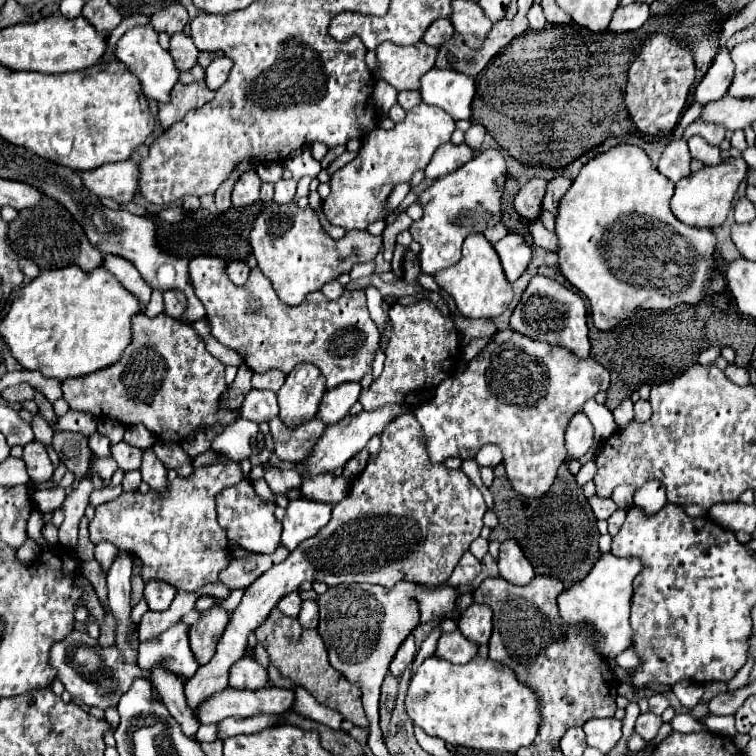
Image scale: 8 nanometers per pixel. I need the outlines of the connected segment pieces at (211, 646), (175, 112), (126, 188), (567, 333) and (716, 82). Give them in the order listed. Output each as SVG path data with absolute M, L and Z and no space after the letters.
M215 605L207 615L203 615L195 625L189 627L189 643L195 653L195 659L205 665L215 655L217 641L221 639L229 623L229 613Z
M205 81L197 83L177 83L171 91L169 103L159 103L159 121L163 129L169 129L175 121L181 121L187 111L199 109L215 97L215 91L207 87Z
M117 161L81 173L83 187L97 197L109 197L115 203L129 203L137 191L137 163Z
M535 275L521 295L521 301L513 309L511 329L551 345L561 345L573 351L577 357L589 355L589 335L587 335L587 311L579 293L567 289L555 279Z
M721 49L713 59L713 65L709 67L707 75L695 87L695 93L693 93L695 101L701 105L707 105L711 101L721 99L727 93L731 79L733 79L733 61L729 57L729 51Z

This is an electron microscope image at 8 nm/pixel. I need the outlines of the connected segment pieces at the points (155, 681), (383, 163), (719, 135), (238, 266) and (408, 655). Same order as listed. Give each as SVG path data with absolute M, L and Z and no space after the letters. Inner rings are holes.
M151 667L149 673L151 673L153 689L159 693L161 701L165 703L169 713L175 717L175 721L181 725L183 733L189 737L195 737L195 733L199 729L199 721L193 717L193 713L189 711L189 707L185 703L183 679L177 677L167 667Z
M417 105L407 117L395 125L395 129L385 131L377 127L369 131L363 139L363 145L357 151L357 157L349 161L343 169L331 175L331 193L323 201L323 213L331 225L351 229L367 229L369 223L381 219L381 205L389 197L395 185L409 183L411 175L417 169L425 169L441 143L447 143L455 131L455 121L445 115L439 107Z
M691 123L691 125L687 125L689 127L689 131L687 133L697 133L697 135L701 135L701 137L705 137L707 139L707 143L713 143L715 147L719 147L721 145L721 141L725 139L725 131L723 131L723 127L717 127L717 125L707 125L707 123Z
M231 261L227 265L227 275L235 285L243 285L249 277L249 267L245 261Z
M413 633L401 643L401 647L397 649L397 653L395 653L395 657L393 657L393 661L391 661L391 673L395 675L395 677L399 677L401 673L403 673L403 669L407 667L407 665L411 665L411 661L413 661L413 657L415 657L415 651L417 651L417 647L415 647L415 637L413 637Z

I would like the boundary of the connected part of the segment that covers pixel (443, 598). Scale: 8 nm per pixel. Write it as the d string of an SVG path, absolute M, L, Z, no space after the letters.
M419 585L417 587L417 609L421 611L421 623L429 623L435 619L451 617L457 589L453 587L431 587L431 585Z

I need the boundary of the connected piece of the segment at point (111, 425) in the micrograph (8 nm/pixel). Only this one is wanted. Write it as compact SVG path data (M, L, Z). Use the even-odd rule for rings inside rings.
M101 419L97 431L99 431L101 435L109 437L111 443L119 443L119 441L123 441L123 431L125 431L125 427L123 427L119 421L115 421L115 419Z

